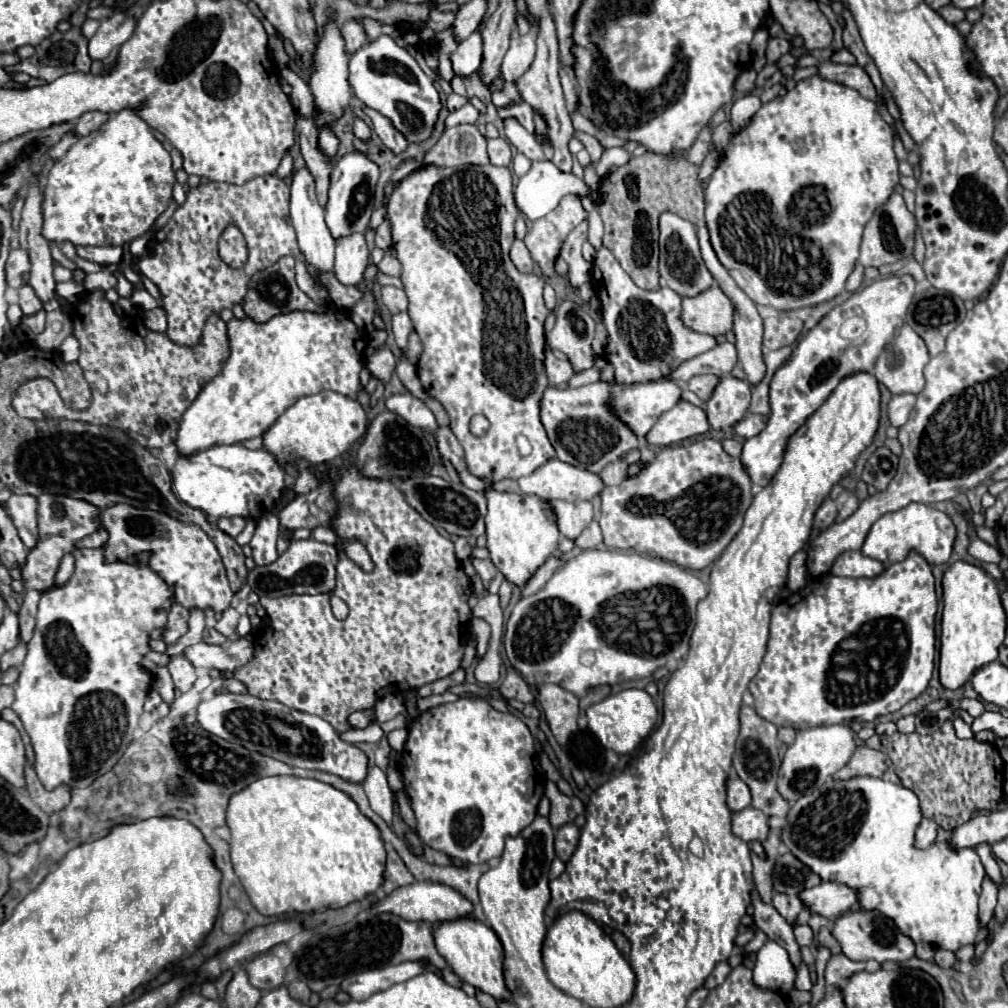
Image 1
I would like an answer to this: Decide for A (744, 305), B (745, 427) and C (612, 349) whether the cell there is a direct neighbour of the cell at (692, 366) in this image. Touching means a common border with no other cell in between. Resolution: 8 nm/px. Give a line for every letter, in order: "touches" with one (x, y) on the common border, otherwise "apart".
A: touches (737, 354)
B: apart
C: touches (692, 358)

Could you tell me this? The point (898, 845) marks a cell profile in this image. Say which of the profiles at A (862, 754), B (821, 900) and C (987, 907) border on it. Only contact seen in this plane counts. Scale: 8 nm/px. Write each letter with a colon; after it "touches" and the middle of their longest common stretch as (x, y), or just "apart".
A: touches (857, 775)
B: touches (846, 885)
C: touches (978, 901)

